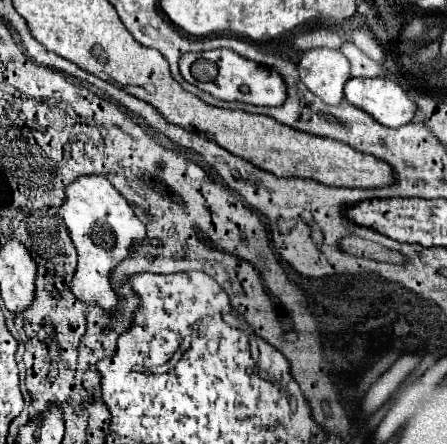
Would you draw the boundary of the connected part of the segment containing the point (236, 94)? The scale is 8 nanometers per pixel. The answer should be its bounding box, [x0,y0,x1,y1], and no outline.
[180,48,286,106]

